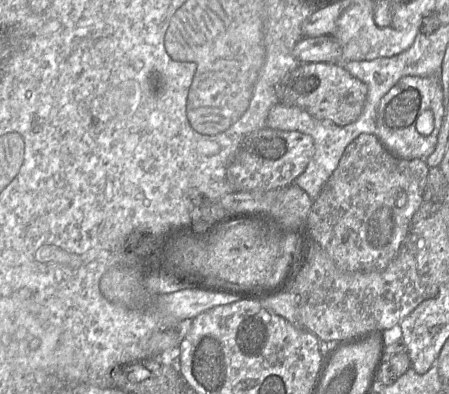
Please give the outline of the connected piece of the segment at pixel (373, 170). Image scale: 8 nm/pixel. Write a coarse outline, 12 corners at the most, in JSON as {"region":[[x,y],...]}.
{"region":[[346,147],[307,231],[340,270],[382,271],[424,201],[424,159]]}

